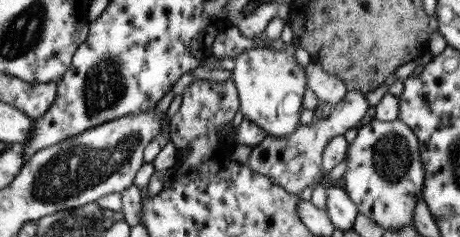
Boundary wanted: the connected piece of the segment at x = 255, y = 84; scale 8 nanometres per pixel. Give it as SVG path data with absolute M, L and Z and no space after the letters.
M285 43L284 50L252 48L248 44L242 53L233 60L231 79L236 87L239 107L243 118L265 131L267 137L283 139L299 127L299 114L302 110L302 93L307 89L305 72L296 63L297 46Z

